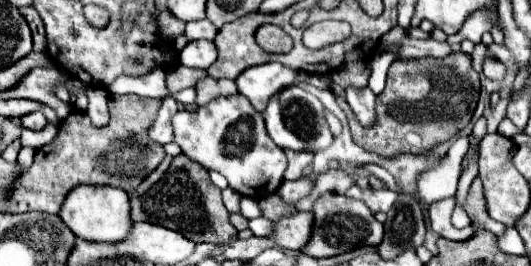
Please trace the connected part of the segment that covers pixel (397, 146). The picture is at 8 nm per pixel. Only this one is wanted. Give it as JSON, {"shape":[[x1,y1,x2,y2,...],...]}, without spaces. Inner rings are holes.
{"shape":[[464,52,450,54,446,58,418,58,418,60,394,60,388,70,386,88,382,94,376,96,376,120,372,126,362,126,352,108,344,98,338,98,340,108,346,112,352,138,356,144,370,152,378,152,382,156,394,156,398,152,410,152,410,154,424,154,440,144,440,140,450,140,458,134,456,124,468,124,476,102,480,94,480,74,472,68,472,56]]}

